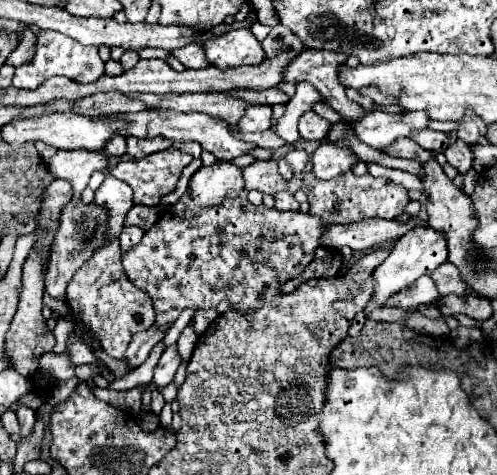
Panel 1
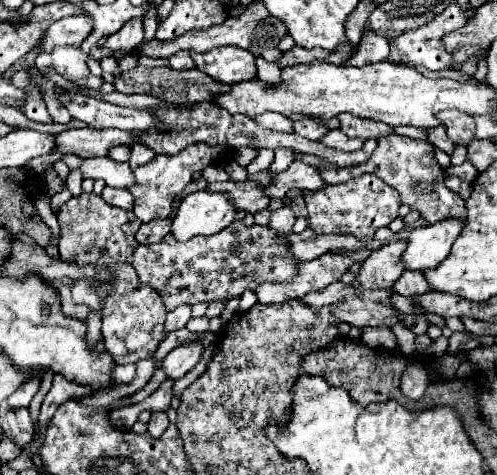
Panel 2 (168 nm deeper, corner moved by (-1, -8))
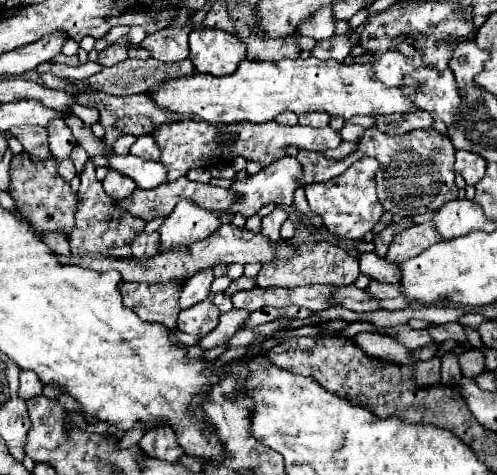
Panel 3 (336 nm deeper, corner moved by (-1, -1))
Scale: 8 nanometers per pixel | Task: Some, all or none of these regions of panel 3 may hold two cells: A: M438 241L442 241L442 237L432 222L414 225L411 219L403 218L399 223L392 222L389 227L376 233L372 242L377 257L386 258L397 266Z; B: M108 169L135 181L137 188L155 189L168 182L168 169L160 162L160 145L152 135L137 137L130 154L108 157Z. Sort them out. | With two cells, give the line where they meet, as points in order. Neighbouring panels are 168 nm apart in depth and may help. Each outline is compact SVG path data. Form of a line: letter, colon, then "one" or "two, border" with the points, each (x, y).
A: two, border (412, 225), (401, 230), (392, 239), (388, 246), (386, 257)
B: two, border (130, 154), (148, 160), (159, 161)

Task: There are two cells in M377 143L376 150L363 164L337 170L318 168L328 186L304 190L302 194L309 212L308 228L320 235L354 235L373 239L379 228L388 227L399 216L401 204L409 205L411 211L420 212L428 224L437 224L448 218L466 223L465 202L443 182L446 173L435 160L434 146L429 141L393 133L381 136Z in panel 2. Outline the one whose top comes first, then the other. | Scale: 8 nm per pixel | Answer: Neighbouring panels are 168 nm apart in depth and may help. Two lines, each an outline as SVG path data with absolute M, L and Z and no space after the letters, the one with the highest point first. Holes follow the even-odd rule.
M393 133L381 136L377 139L377 143L376 150L363 164L339 167L337 170L319 167L324 183L341 184L362 174L373 174L399 192L402 204L409 205L411 211L420 212L428 224L437 224L448 218L466 223L468 213L465 202L459 194L452 192L443 182L446 173L435 160L434 146L429 141L414 140L408 136Z
M367 173L341 184L304 190L302 195L309 212L308 228L320 235L354 235L373 239L379 228L388 227L399 216L399 208L402 204L399 192L379 177Z

